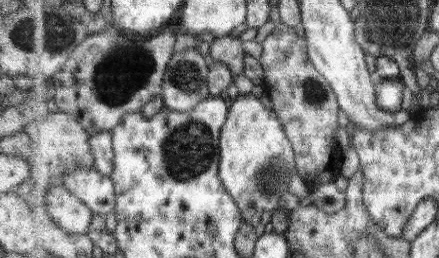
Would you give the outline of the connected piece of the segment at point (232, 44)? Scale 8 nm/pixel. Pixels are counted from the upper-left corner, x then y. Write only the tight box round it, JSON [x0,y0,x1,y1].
[211,33,248,76]

